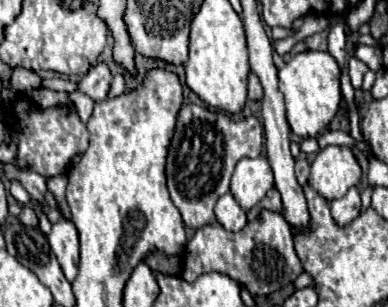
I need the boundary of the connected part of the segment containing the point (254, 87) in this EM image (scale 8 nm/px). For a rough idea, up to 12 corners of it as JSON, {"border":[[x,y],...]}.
{"border":[[254,72],[248,76],[248,98],[262,100],[262,84]]}

